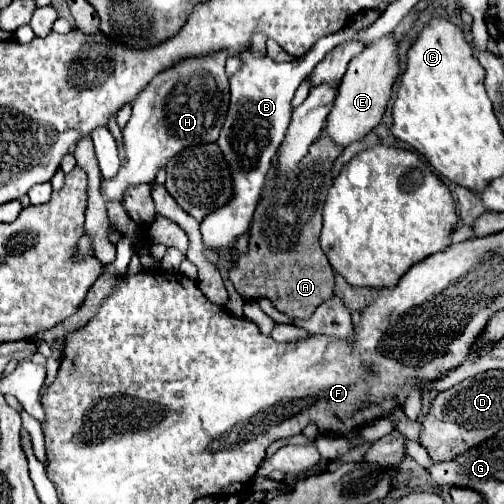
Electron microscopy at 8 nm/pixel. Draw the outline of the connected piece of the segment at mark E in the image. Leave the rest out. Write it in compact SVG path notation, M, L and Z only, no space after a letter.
M389 36L365 46L361 56L355 56L349 62L347 72L341 80L341 88L337 90L333 110L329 112L325 128L323 128L337 146L347 148L353 142L363 140L381 122L381 116L389 102L391 86L393 86L397 74L399 74L397 42L393 42Z

